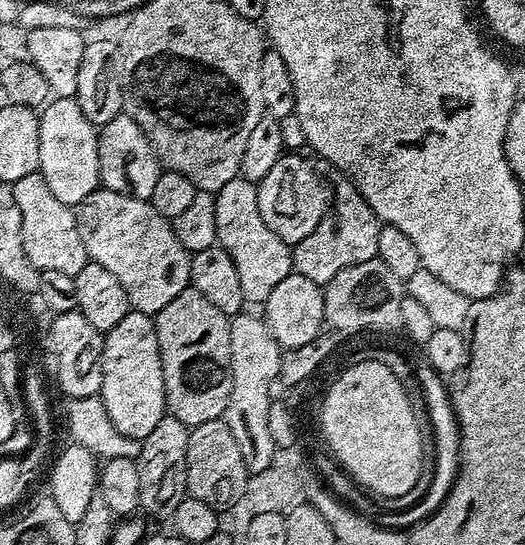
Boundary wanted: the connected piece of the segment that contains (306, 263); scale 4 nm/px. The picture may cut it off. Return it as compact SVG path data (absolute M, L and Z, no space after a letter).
M318 158L316 169L328 191L328 220L316 224L316 228L312 228L304 240L293 243L293 273L308 276L308 280L317 286L325 287L326 283L334 279L336 272L344 272L344 268L352 264L364 264L377 258L383 223L378 221L376 212L372 212L368 200L364 200L357 186L332 163Z

